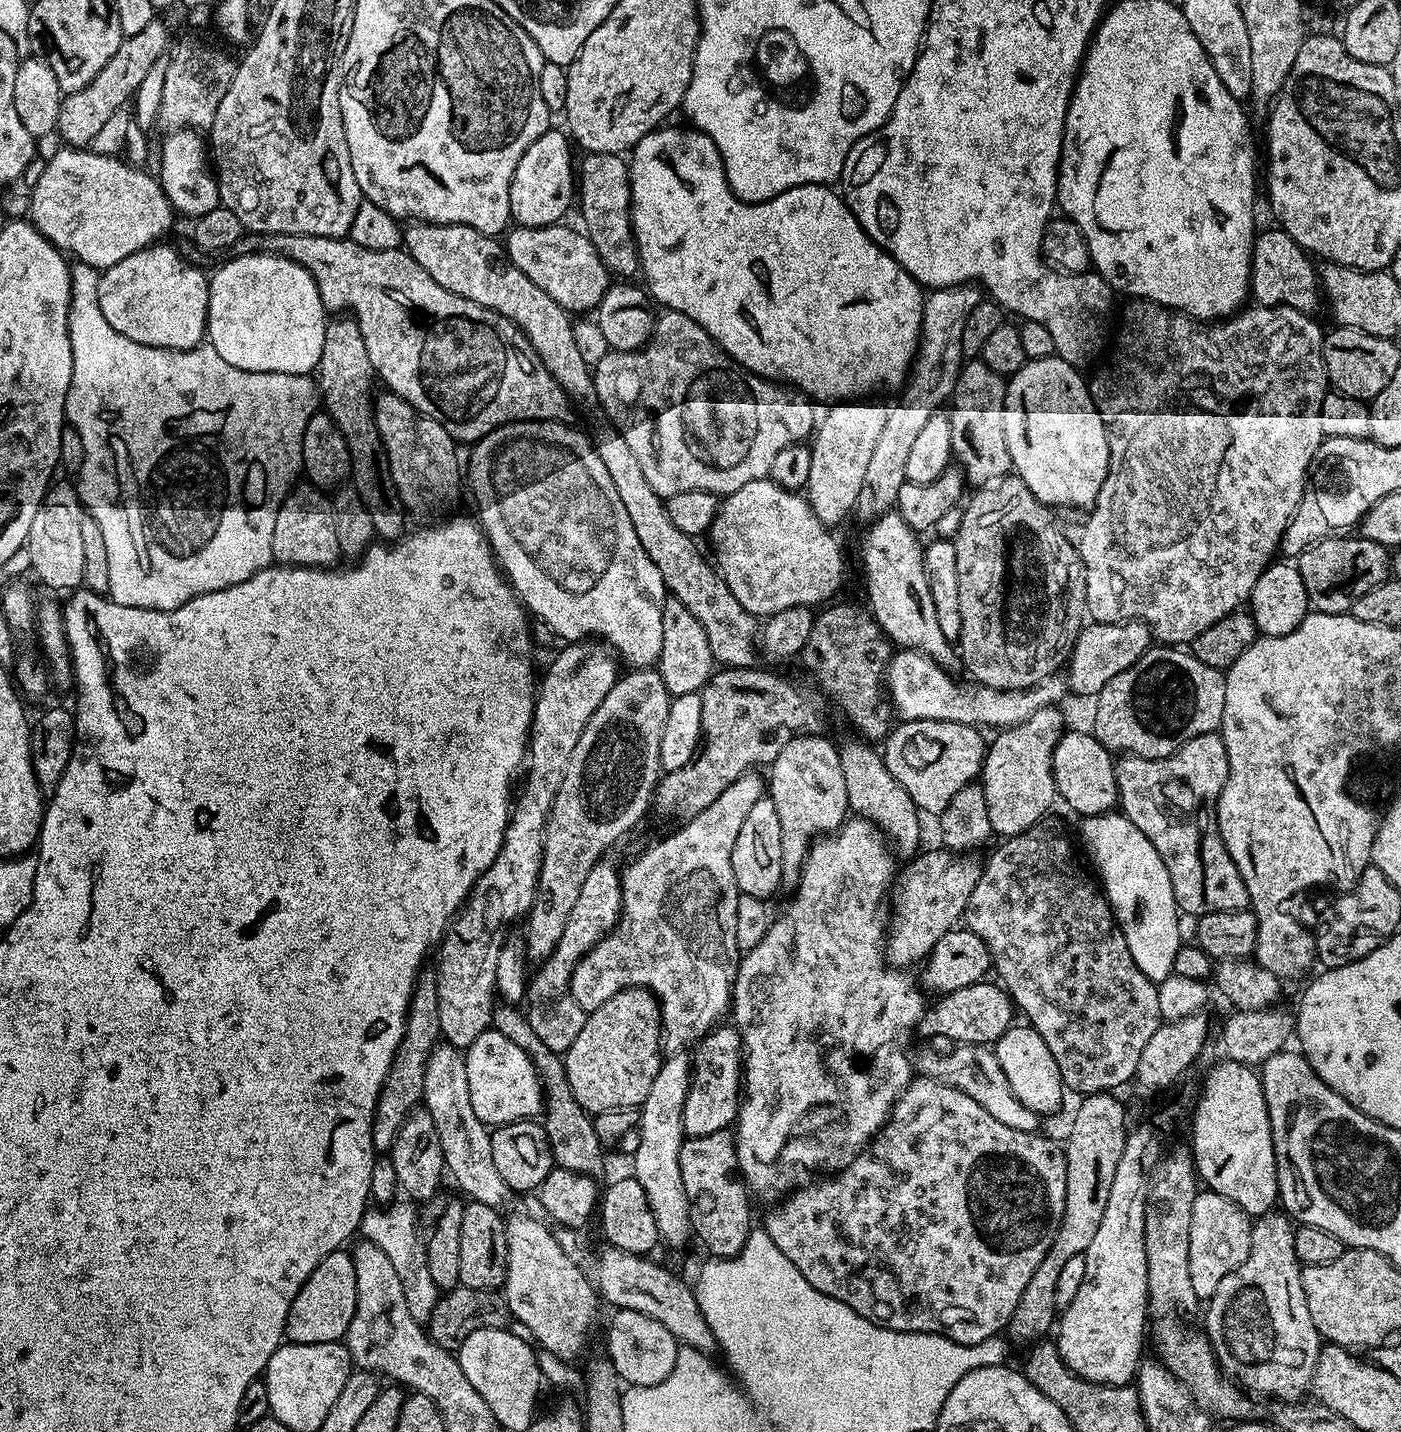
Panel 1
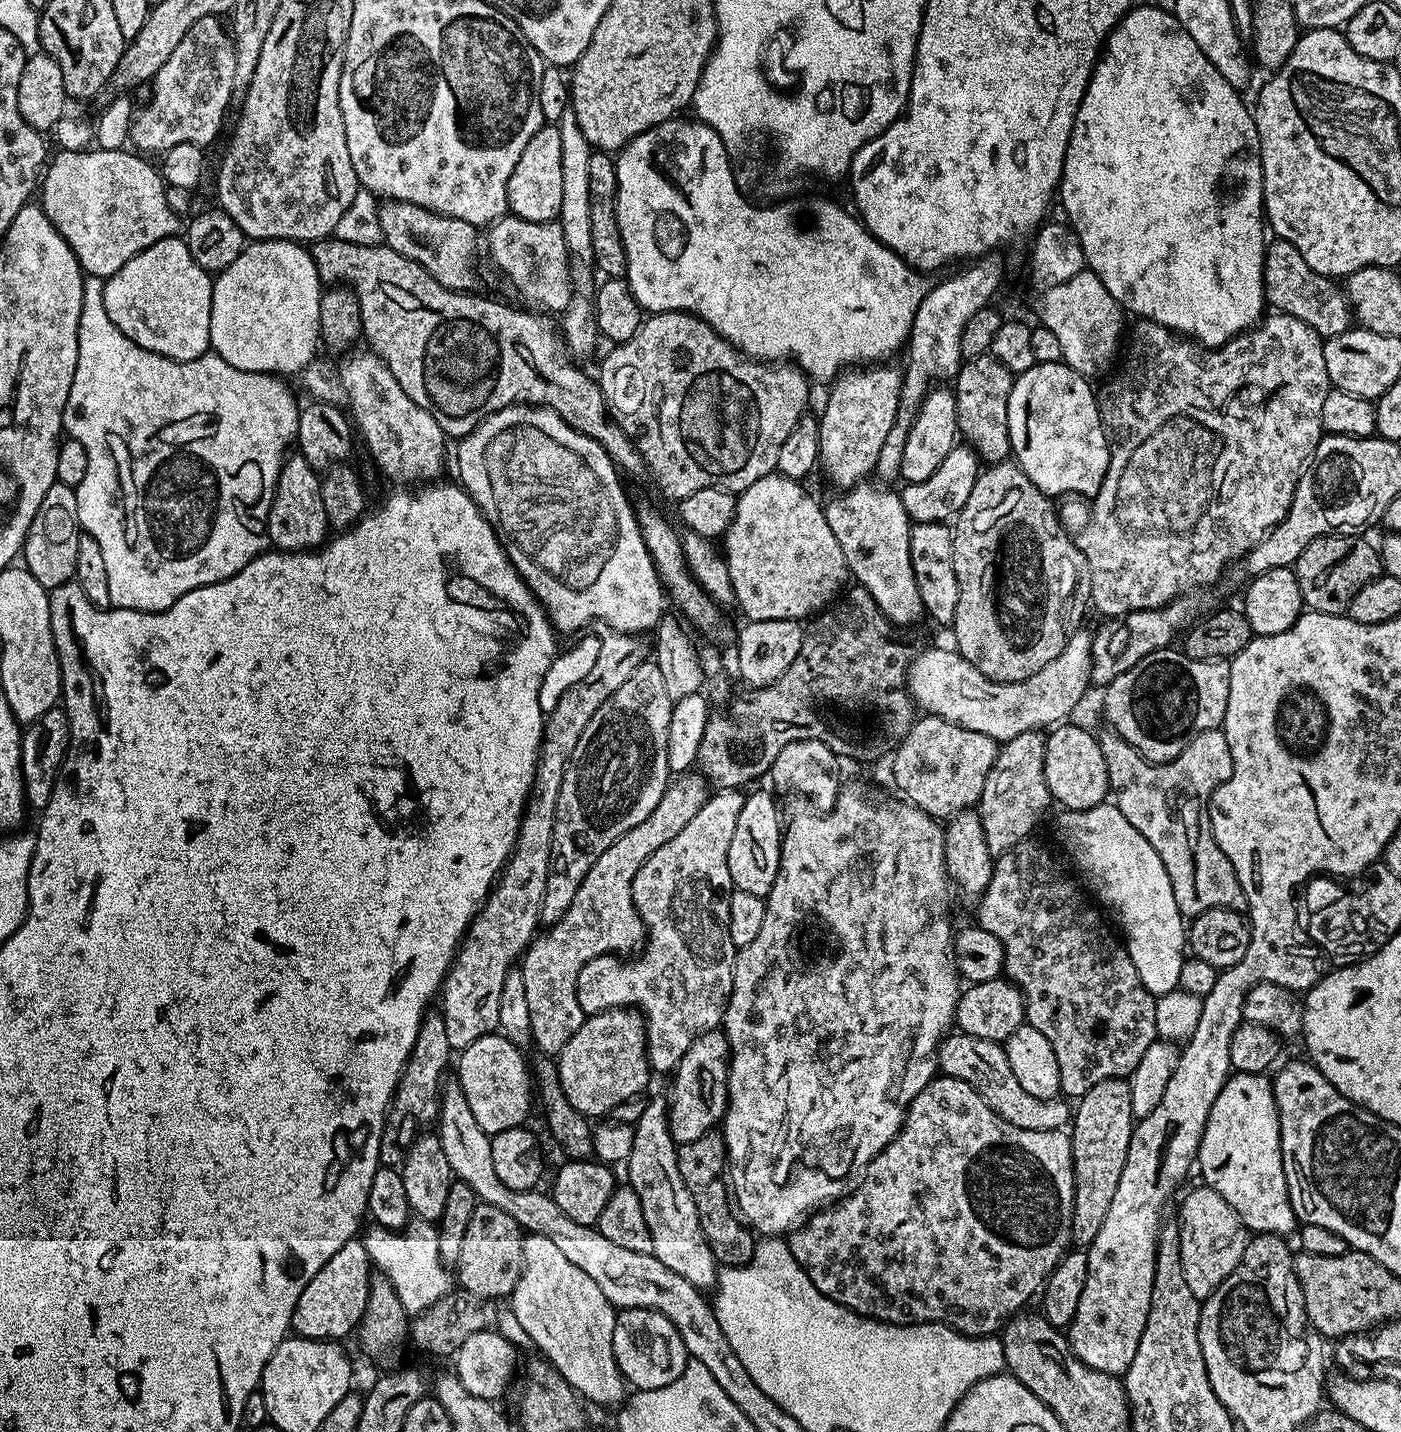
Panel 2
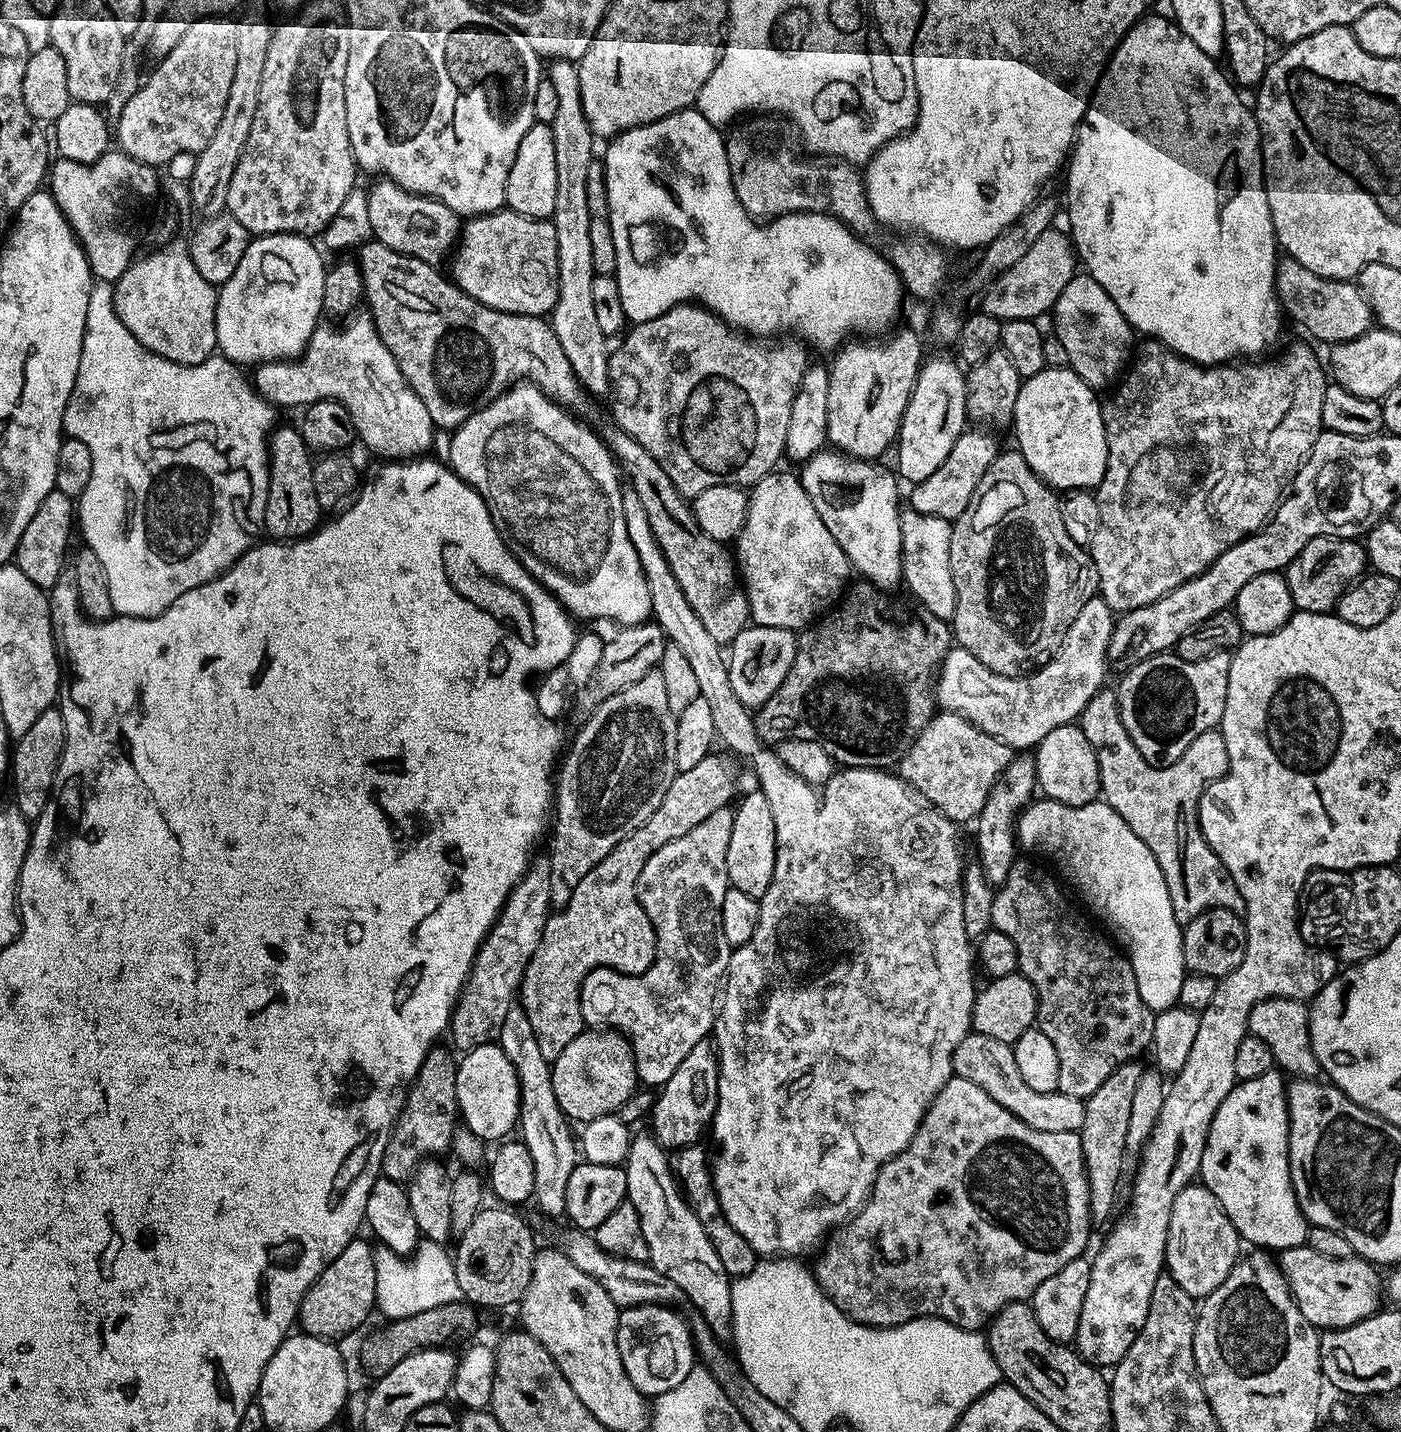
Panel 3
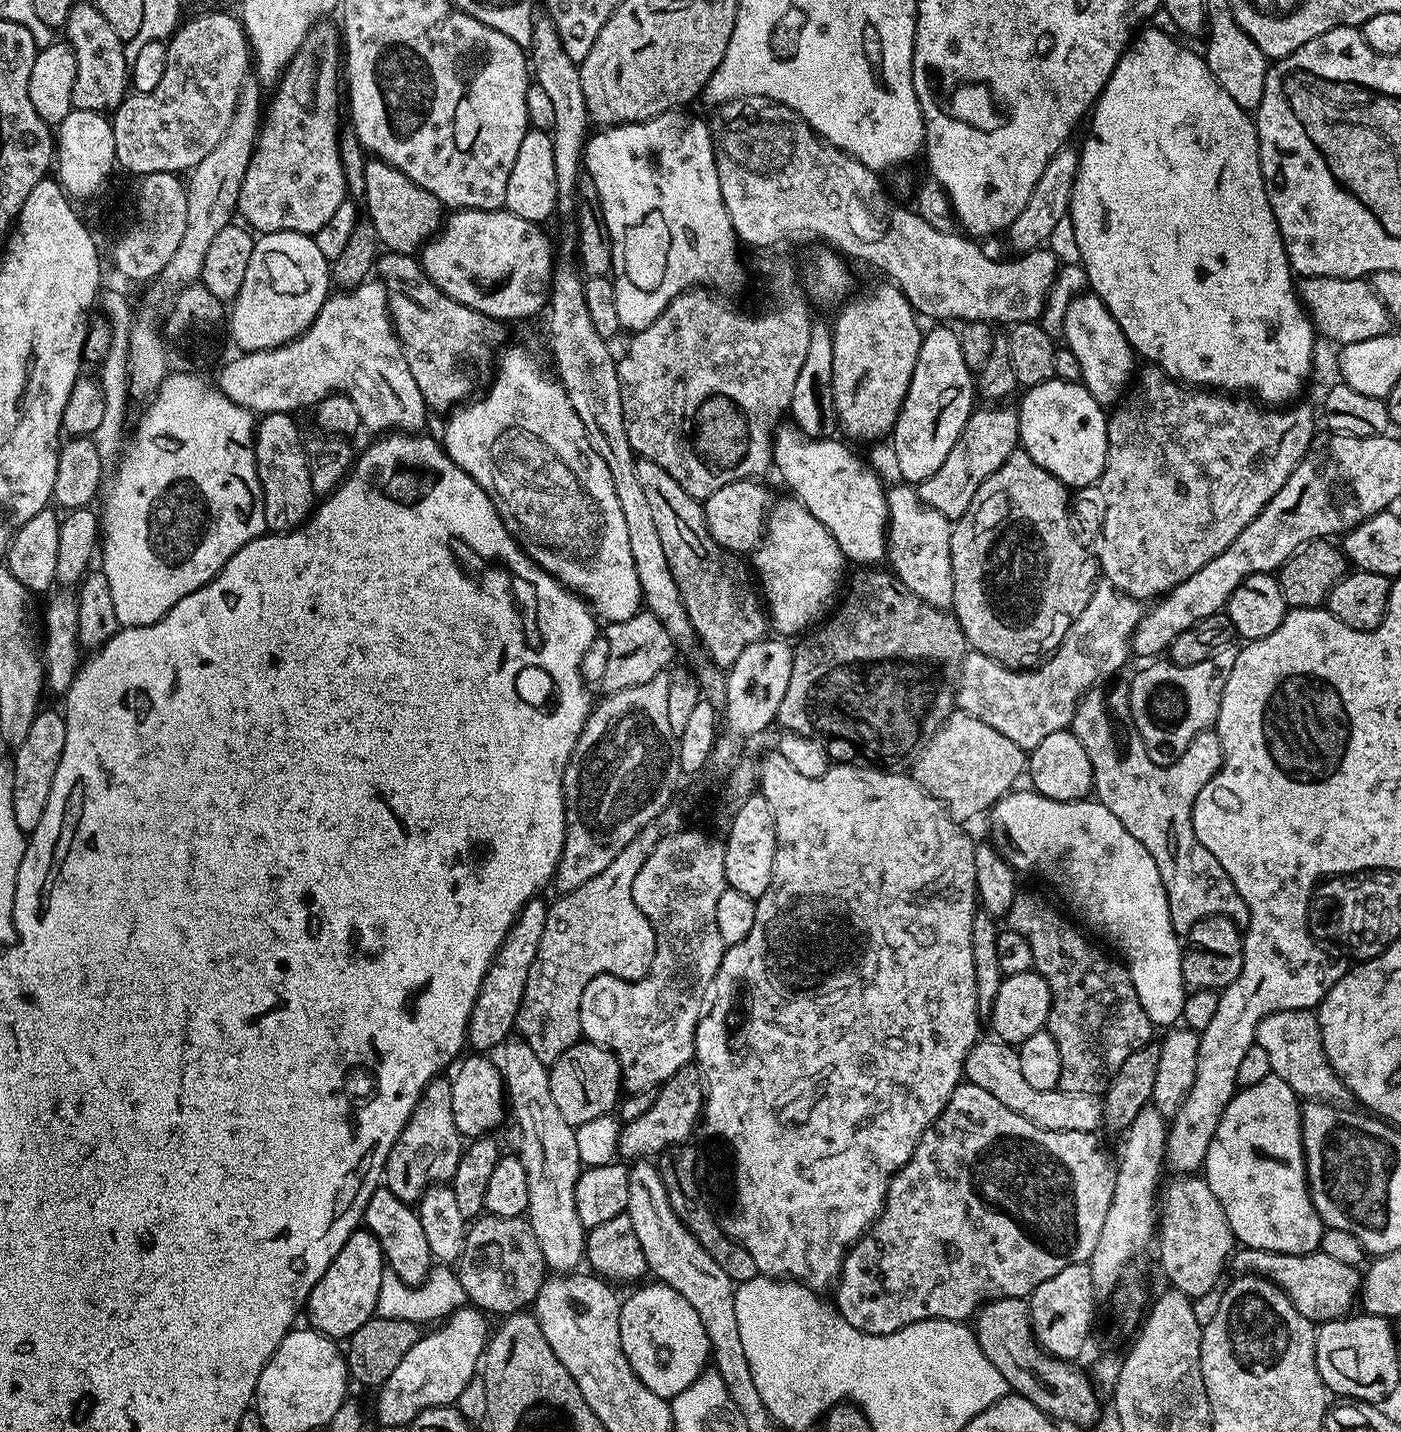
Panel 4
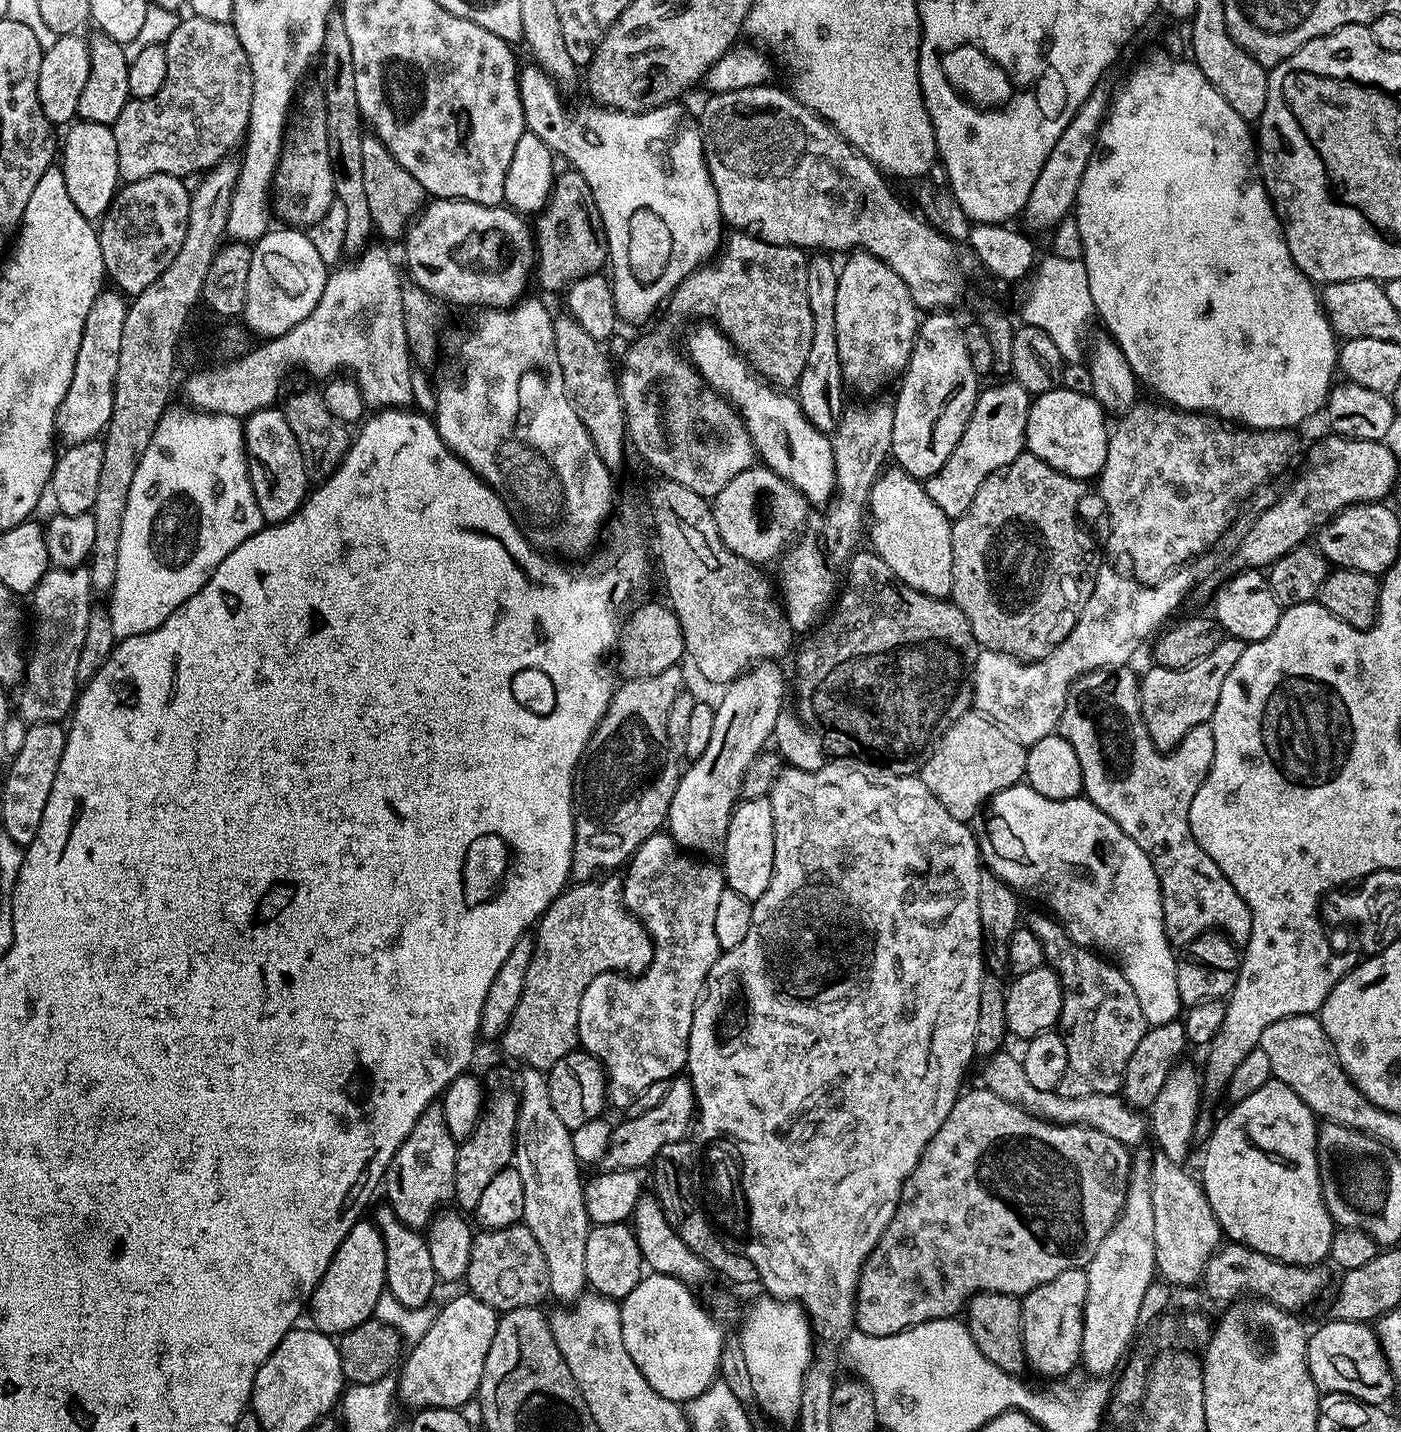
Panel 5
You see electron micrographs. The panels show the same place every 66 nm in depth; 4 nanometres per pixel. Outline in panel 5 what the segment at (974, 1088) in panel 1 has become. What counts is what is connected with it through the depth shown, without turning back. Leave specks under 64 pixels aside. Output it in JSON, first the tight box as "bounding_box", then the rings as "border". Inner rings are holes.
{"bounding_box":[982,1050,1147,1148],"border":[[[1008,1050],[996,1052],[985,1061],[985,1064],[984,1080],[982,1080],[985,1088],[998,1094],[1003,1101],[1018,1105],[1025,1112],[1030,1112],[1034,1116],[1061,1126],[1079,1124],[1081,1127],[1100,1130],[1104,1134],[1110,1134],[1112,1138],[1119,1140],[1129,1148],[1137,1147],[1136,1144],[1147,1135],[1147,1117],[1128,1104],[1121,1095],[1115,1093],[1092,1094],[1083,1098],[1062,1098],[1057,1091],[1037,1090],[1027,1080],[1023,1061],[1017,1055],[1012,1056]]]}

